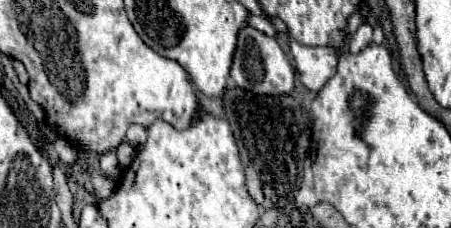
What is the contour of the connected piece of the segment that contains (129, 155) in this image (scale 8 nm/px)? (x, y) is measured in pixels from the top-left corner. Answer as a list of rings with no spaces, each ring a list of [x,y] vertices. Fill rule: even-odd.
[[[124,141],[124,143],[118,145],[116,155],[118,155],[118,163],[124,165],[124,167],[128,167],[132,163],[132,159],[134,159],[134,149],[132,149],[132,145],[128,141]]]

